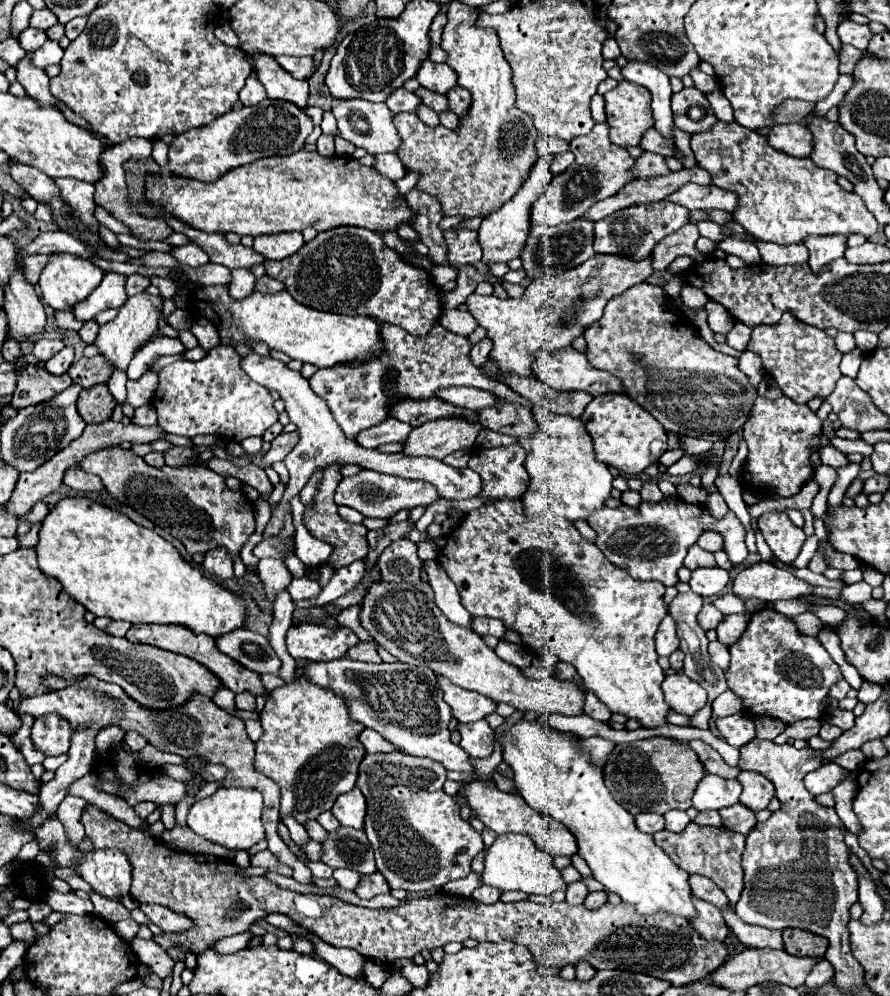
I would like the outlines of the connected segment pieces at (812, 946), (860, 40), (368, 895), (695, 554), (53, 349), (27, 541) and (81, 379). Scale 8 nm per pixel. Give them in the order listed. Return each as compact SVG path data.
M797 928L783 930L783 942L785 950L795 956L823 956L829 948L829 942L825 938Z
M843 20L837 28L837 34L841 38L843 44L851 44L859 50L867 50L867 44L871 40L871 30L869 26L863 26L863 24L855 24L851 20Z
M375 872L375 874L369 874L369 876L361 876L361 882L359 886L355 888L355 894L359 898L365 898L365 900L371 900L379 894L389 894L391 892L391 886L387 882L385 876L381 876L381 872Z
M693 544L685 556L685 566L689 570L695 570L695 568L701 568L701 566L715 566L715 558L711 552L699 548L697 544Z
M39 340L33 348L33 356L39 360L53 358L63 348L63 340Z
M35 524L34 531L29 531L24 537L18 537L21 548L34 548L38 543L38 533L41 524Z
M97 354L95 358L81 358L75 364L71 364L69 376L73 378L75 384L87 390L107 382L111 376L111 366L107 364L107 360L103 360L103 356Z

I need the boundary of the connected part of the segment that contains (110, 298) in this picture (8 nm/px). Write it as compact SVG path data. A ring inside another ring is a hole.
M111 272L103 278L103 282L95 288L95 292L87 300L81 300L79 304L73 306L73 314L75 314L75 320L87 322L95 314L99 314L107 308L121 308L125 304L125 300L127 300L125 276Z

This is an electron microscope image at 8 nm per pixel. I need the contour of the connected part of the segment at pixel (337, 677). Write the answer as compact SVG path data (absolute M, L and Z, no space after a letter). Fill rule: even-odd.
M337 658L323 664L305 662L301 666L301 672L301 676L309 682L339 694L345 700L349 716L353 720L361 722L367 728L373 728L399 750L413 756L437 760L447 770L473 770L467 752L451 742L451 708L447 708L443 690L439 688L435 674L429 668L401 662L365 664L349 658Z

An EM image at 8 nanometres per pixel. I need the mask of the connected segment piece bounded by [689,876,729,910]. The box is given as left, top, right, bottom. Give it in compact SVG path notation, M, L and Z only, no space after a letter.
M689 876L689 886L693 890L693 894L705 902L711 902L717 908L727 908L729 900L725 896L725 892L721 892L711 880L707 880L705 876Z

